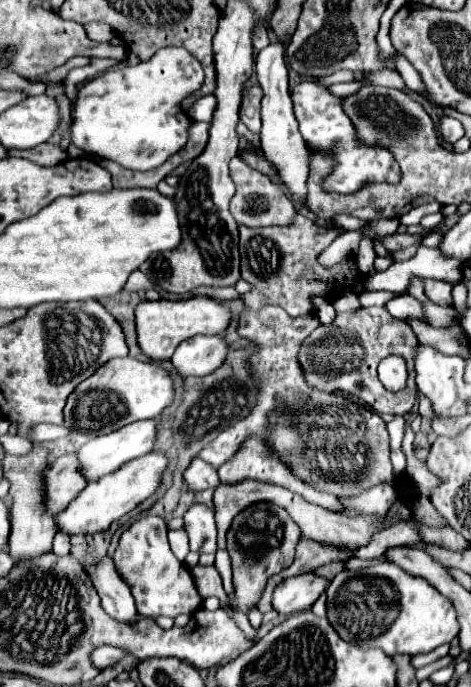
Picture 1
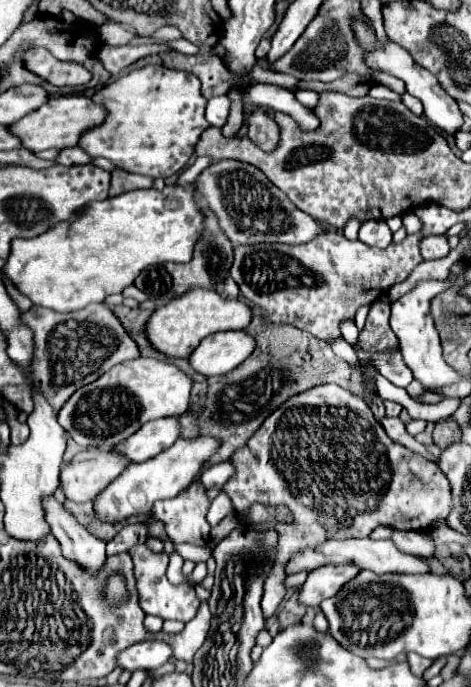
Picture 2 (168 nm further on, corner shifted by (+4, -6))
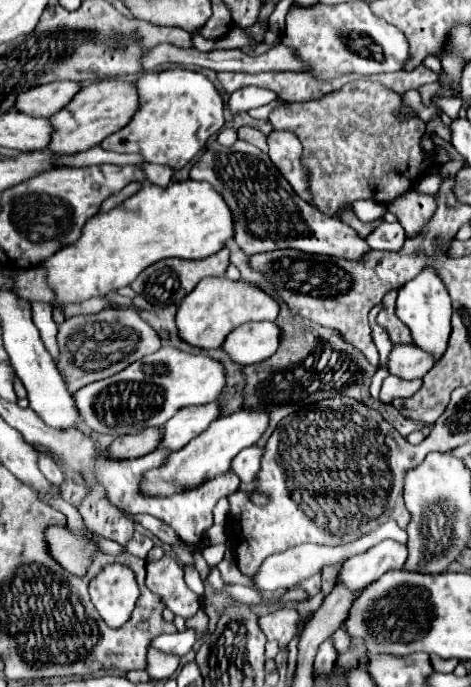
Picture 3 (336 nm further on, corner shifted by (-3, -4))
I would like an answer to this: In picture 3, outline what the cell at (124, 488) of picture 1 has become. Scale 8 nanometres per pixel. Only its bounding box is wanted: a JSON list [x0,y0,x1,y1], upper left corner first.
[142,407,268,495]

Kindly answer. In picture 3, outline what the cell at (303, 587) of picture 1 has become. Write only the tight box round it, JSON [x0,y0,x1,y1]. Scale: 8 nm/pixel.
[338,541,406,589]

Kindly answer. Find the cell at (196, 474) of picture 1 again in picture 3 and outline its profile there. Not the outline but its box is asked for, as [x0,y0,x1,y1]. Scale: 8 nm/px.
[232,445,264,485]

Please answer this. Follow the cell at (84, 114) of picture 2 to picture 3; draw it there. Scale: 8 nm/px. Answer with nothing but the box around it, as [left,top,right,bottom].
[48,79,140,153]

